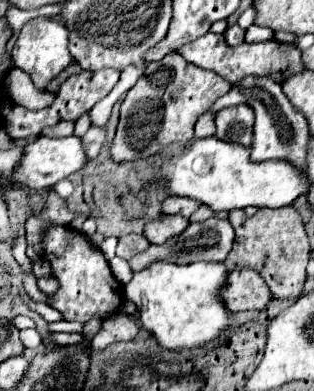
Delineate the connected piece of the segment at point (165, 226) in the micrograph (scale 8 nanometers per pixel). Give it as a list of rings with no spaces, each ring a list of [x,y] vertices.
[[[163,215],[161,219],[145,225],[145,237],[149,239],[149,243],[165,243],[167,239],[183,233],[187,225],[189,221],[181,215]]]

